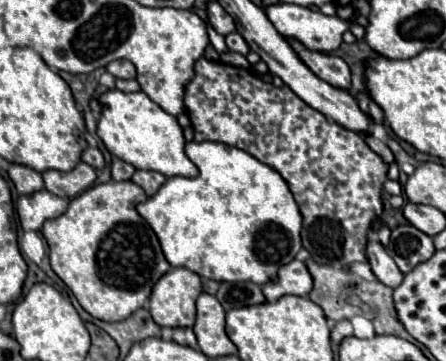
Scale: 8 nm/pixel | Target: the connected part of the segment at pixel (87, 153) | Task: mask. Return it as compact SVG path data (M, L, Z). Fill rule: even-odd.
M86 148L82 152L82 160L86 164L90 164L92 168L102 168L104 166L104 156L102 156L102 152L98 148Z

